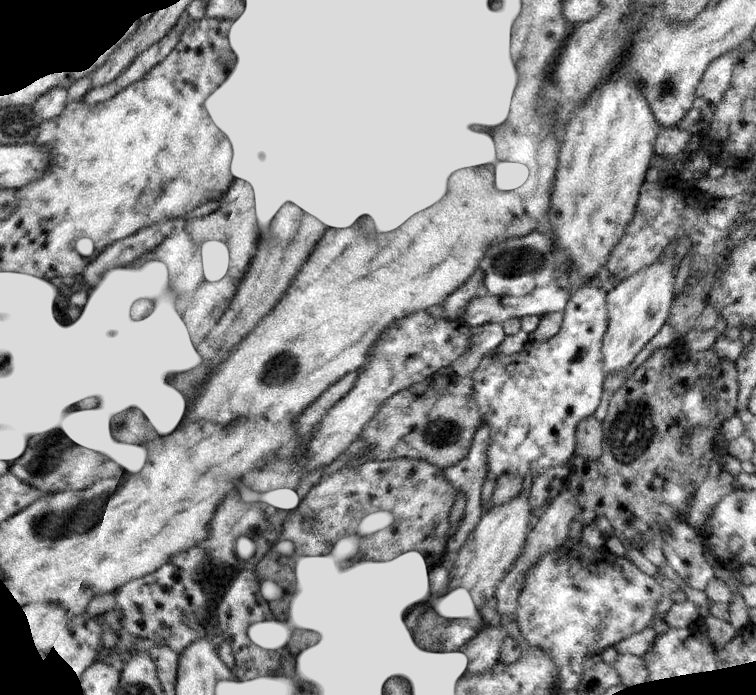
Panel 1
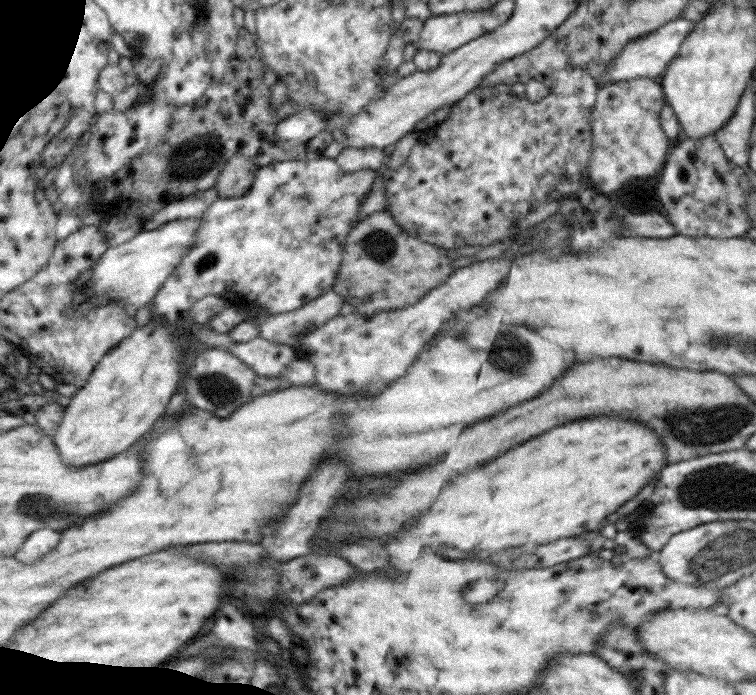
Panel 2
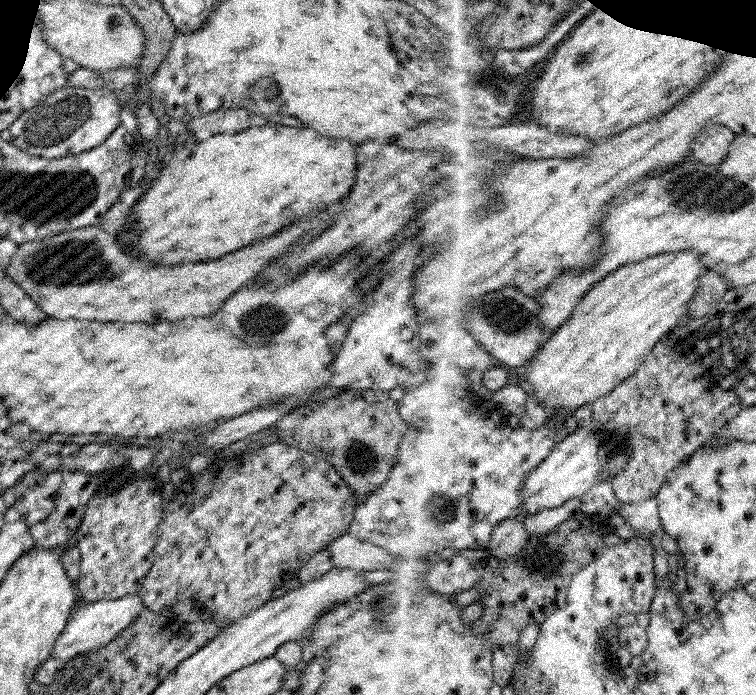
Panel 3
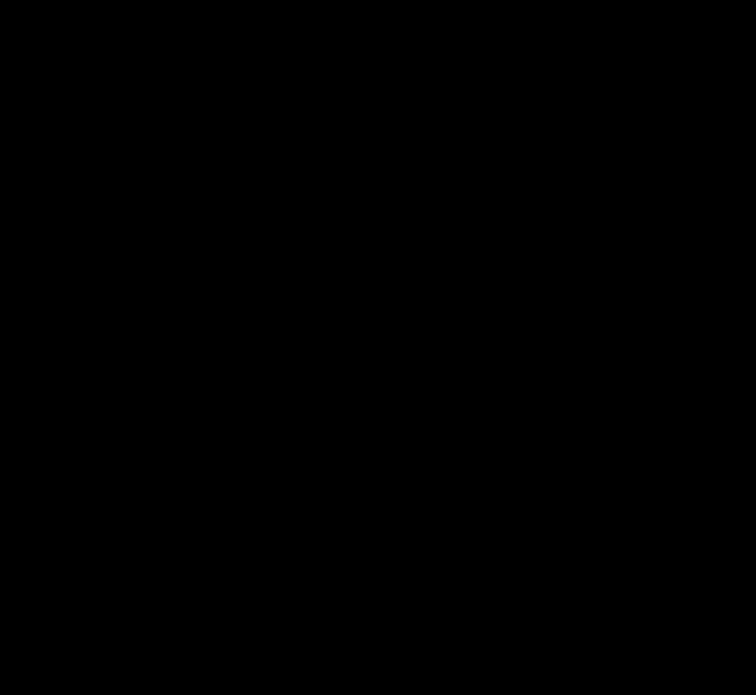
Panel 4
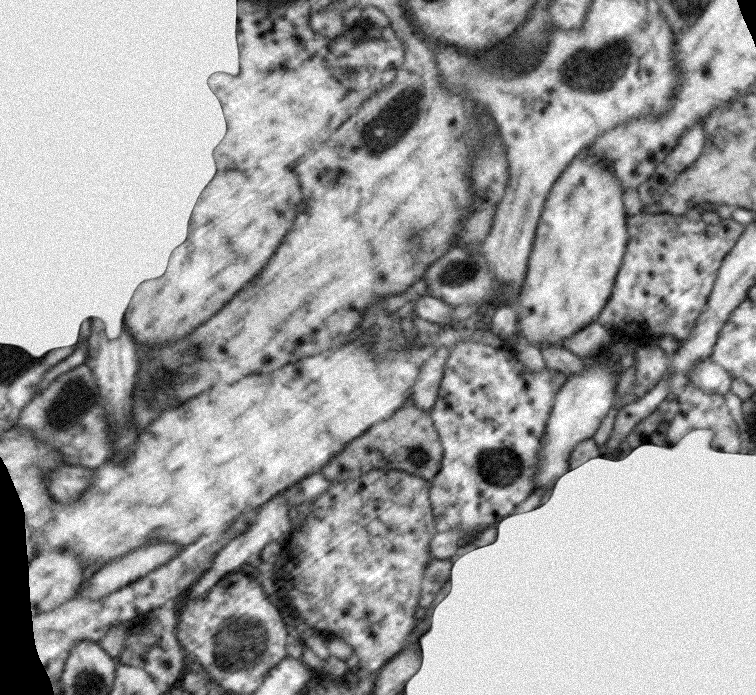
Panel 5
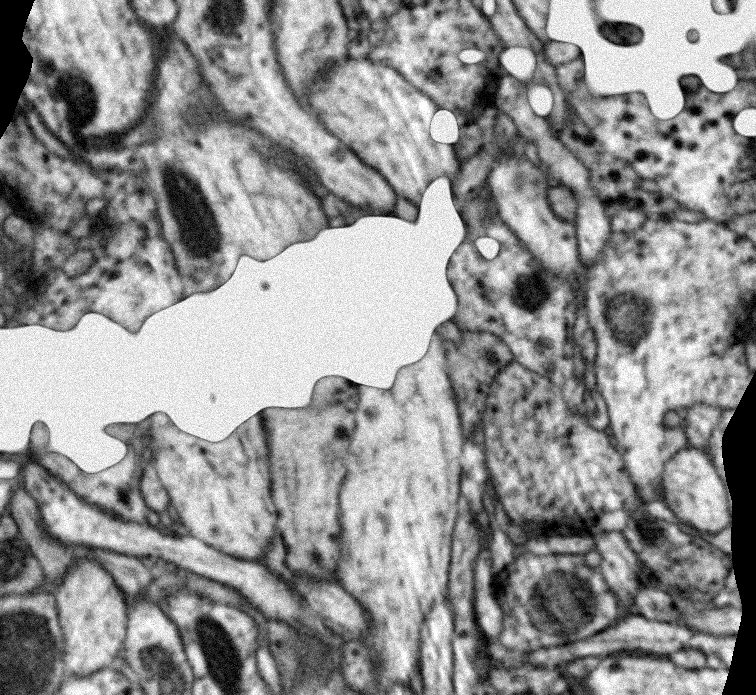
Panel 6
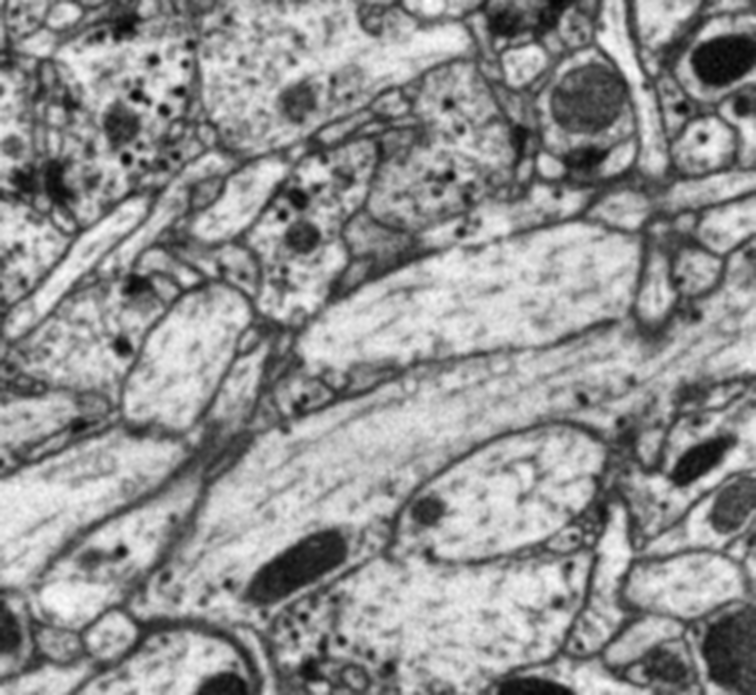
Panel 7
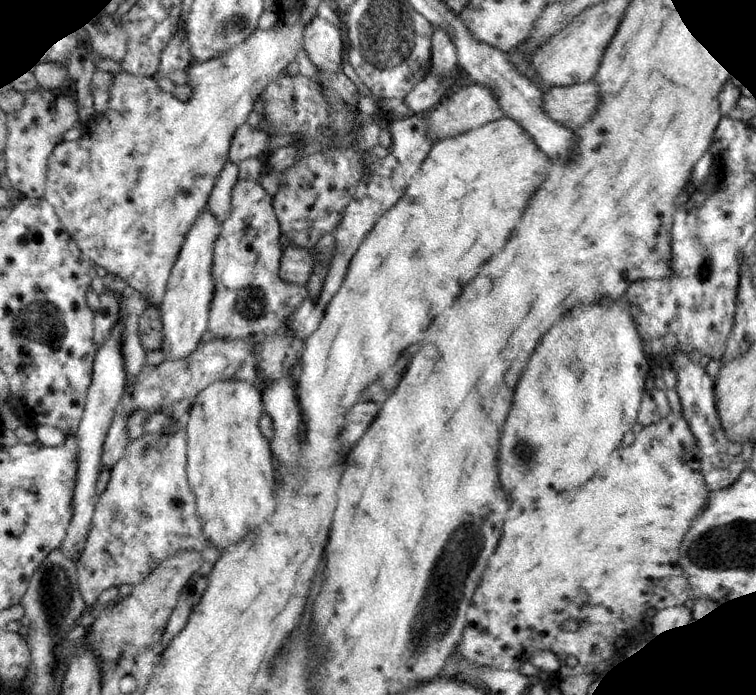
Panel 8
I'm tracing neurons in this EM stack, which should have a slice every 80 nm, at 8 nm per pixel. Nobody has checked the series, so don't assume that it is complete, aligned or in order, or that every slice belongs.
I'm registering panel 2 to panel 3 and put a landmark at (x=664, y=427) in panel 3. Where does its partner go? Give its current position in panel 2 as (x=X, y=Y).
(x=54, y=307)

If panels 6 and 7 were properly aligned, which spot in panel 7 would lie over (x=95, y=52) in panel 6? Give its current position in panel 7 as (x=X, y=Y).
(x=178, y=682)

